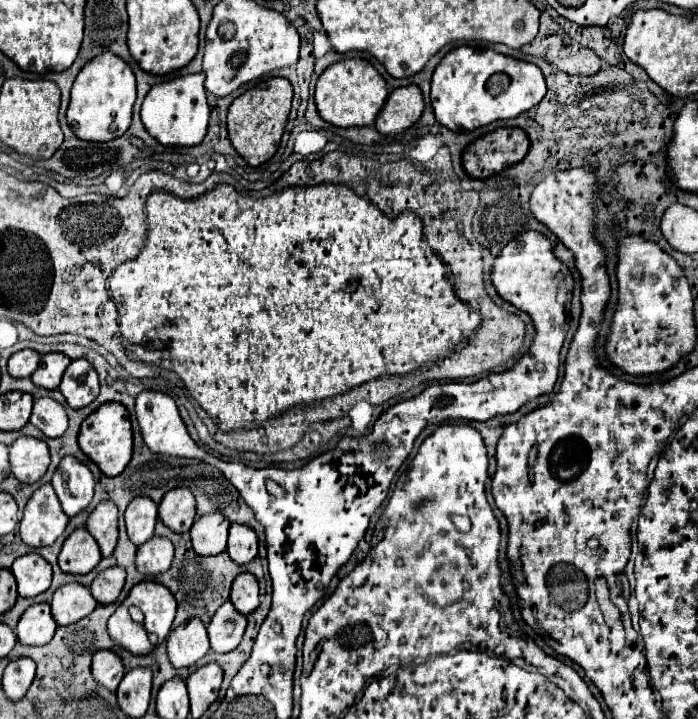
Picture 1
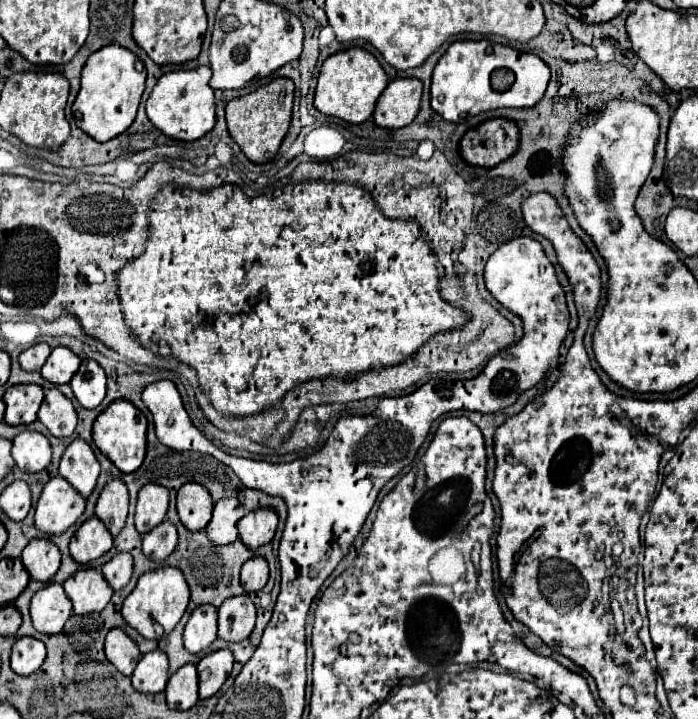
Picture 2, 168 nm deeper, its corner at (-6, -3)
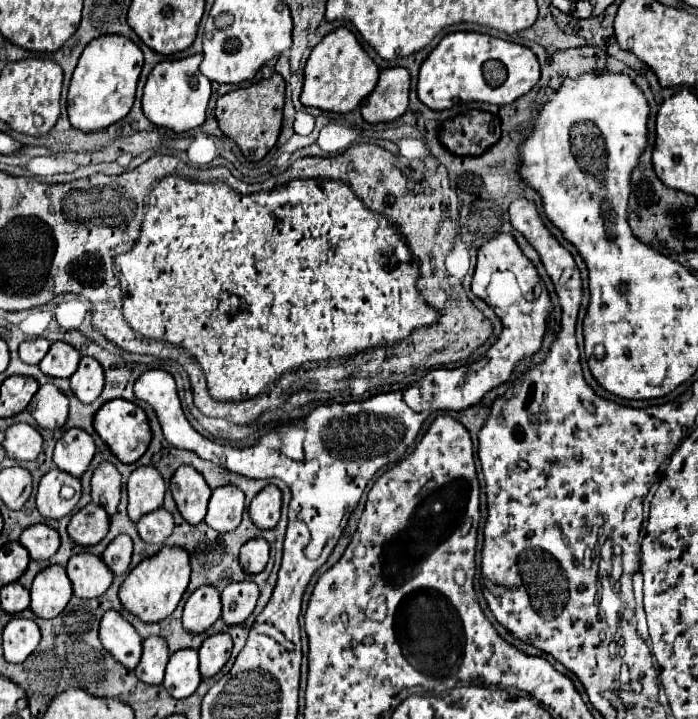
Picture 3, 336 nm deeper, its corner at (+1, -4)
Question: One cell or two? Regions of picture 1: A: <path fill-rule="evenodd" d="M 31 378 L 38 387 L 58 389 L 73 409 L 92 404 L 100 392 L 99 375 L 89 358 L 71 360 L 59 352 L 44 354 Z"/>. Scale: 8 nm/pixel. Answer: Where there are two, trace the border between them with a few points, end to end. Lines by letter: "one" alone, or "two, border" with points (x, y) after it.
A: two, border (71, 360), (63, 371), (57, 388)

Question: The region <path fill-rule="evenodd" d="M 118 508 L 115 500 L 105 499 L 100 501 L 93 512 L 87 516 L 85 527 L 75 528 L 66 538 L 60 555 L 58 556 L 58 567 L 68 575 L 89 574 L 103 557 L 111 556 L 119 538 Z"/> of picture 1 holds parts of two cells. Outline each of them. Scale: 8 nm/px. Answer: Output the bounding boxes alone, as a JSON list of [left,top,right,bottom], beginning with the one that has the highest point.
[[85,499,118,557],[58,527,103,575]]

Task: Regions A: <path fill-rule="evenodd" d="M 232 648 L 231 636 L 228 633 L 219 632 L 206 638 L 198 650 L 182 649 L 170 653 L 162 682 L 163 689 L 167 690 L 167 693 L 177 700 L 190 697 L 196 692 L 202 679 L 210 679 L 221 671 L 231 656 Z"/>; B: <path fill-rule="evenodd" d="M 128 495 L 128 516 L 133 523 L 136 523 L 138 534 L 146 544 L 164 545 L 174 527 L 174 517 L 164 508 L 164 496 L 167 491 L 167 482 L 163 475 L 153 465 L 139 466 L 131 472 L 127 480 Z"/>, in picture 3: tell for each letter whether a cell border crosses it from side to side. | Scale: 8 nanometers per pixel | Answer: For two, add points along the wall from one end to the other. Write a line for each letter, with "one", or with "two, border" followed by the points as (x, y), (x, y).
A: two, border (198, 650), (198, 670), (202, 678)
B: two, border (162, 505), (145, 513), (136, 523)

